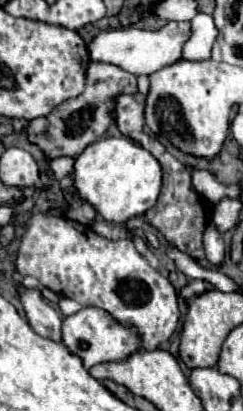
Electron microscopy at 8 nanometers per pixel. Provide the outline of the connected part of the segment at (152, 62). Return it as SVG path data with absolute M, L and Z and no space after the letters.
M167 22L159 30L141 30L133 26L125 28L107 28L101 30L91 42L89 42L89 56L93 62L105 62L115 64L123 68L125 72L131 72L135 76L139 74L153 74L177 60L181 60L183 46L187 38L191 36L191 24L189 22Z

